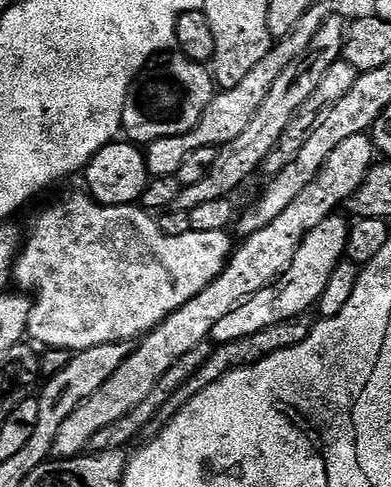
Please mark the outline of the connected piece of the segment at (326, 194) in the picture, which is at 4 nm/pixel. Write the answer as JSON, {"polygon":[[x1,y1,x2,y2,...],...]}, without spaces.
{"polygon":[[360,132,345,139,340,146,335,146,335,150,331,150,331,158,323,162,323,170,319,170,315,182,311,182,311,186,307,186,307,190,303,190,303,194,299,194,299,198,295,198,295,202,291,202,291,206,287,206,287,210,283,210,275,222,244,237,236,245,225,269,199,295,191,298,191,302,179,306,179,310,170,314,158,328,146,333,134,347,127,362,123,362,123,366,119,366,119,370,115,370,115,374,111,374,111,378,107,378,107,382,103,382,95,394,91,394,91,398,87,398,68,416,67,422,59,426,53,456,68,458,82,455,89,448,91,438,95,438,99,430,111,426,111,422,123,418,123,414,135,410,135,406,139,406,139,402,151,394,155,382,159,382,159,378,163,378,163,374,167,374,167,370,171,370,171,366,175,366,183,354,206,343,212,337,215,325,227,318,231,310,259,294,259,290,275,283,291,266,301,239,311,234,311,230,315,230,323,218,334,215,340,209,337,208,340,204,341,207,348,205,350,198,368,178,374,163,372,135]]}

